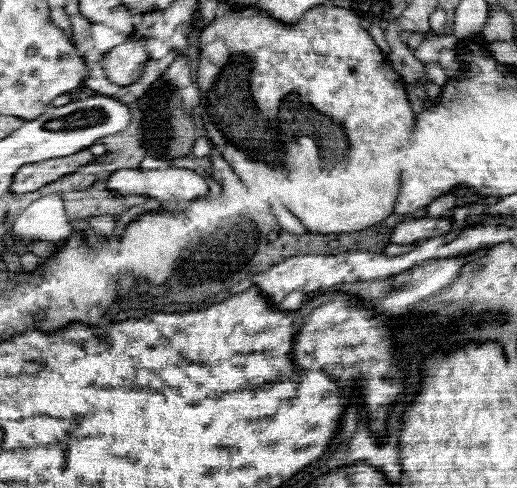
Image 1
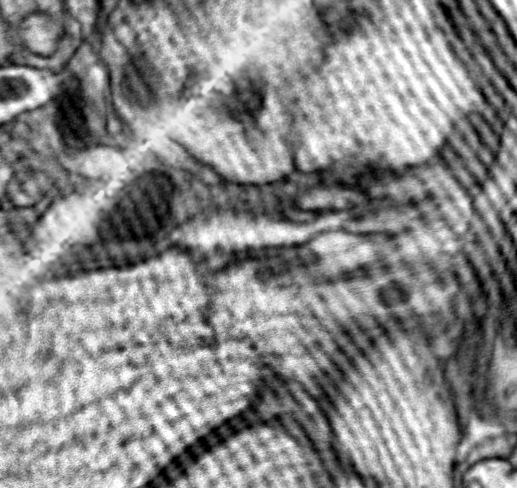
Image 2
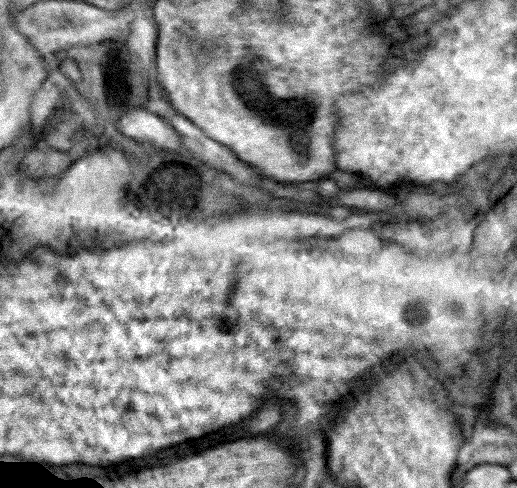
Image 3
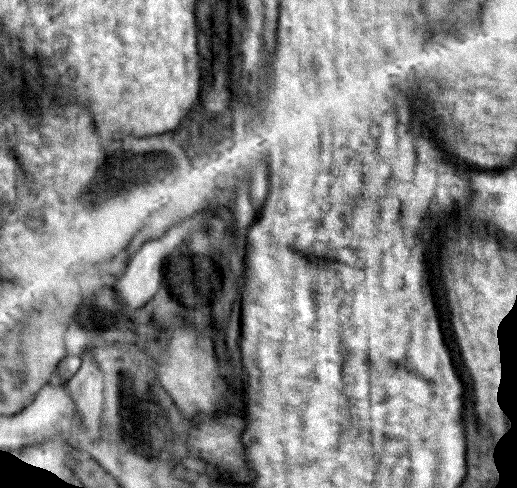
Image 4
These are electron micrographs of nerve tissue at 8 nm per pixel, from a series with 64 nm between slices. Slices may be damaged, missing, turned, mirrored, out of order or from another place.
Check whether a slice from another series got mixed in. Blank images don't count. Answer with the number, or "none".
none

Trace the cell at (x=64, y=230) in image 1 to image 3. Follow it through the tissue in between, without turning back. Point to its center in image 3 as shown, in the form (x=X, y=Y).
(x=25, y=68)

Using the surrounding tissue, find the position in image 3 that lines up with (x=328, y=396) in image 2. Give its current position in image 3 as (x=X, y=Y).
(x=334, y=402)

